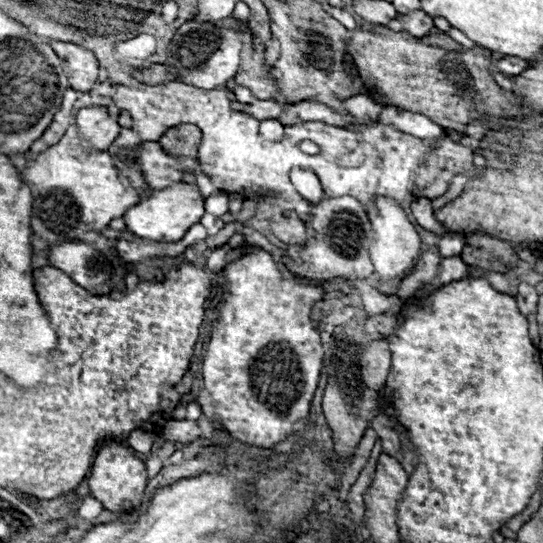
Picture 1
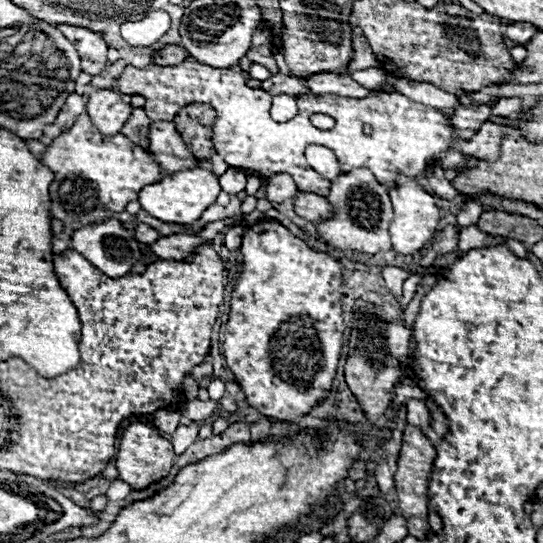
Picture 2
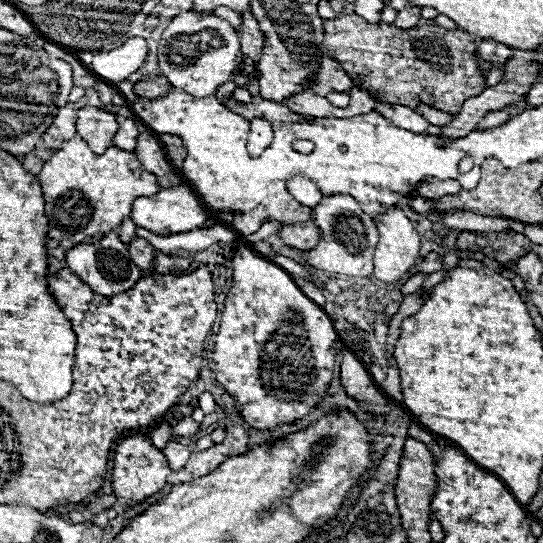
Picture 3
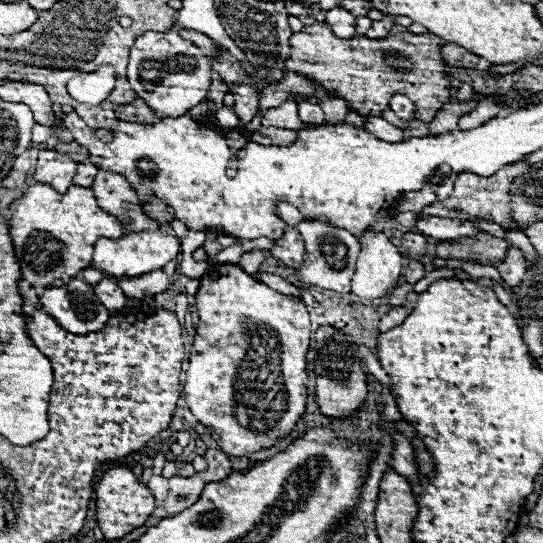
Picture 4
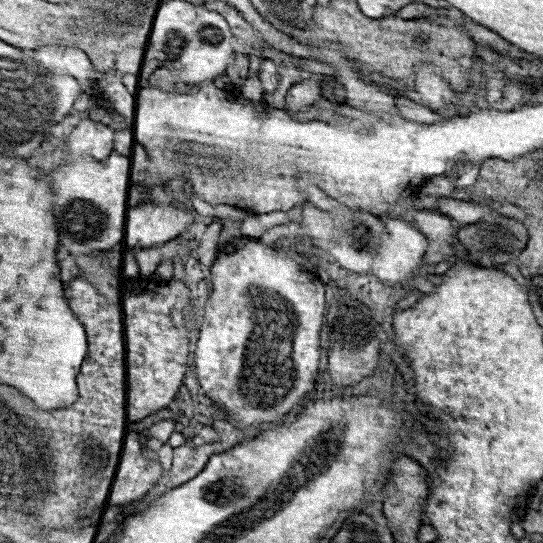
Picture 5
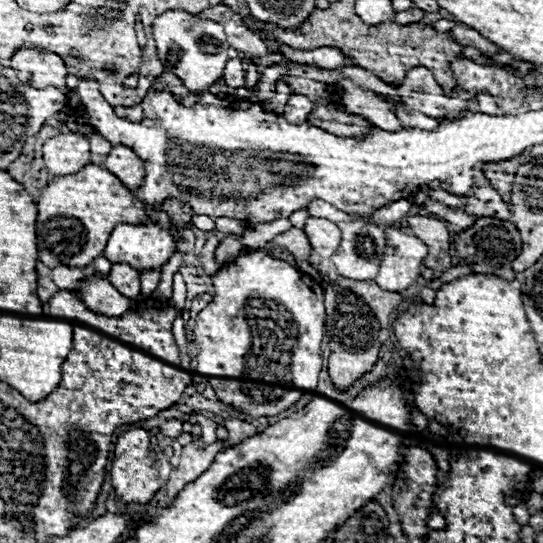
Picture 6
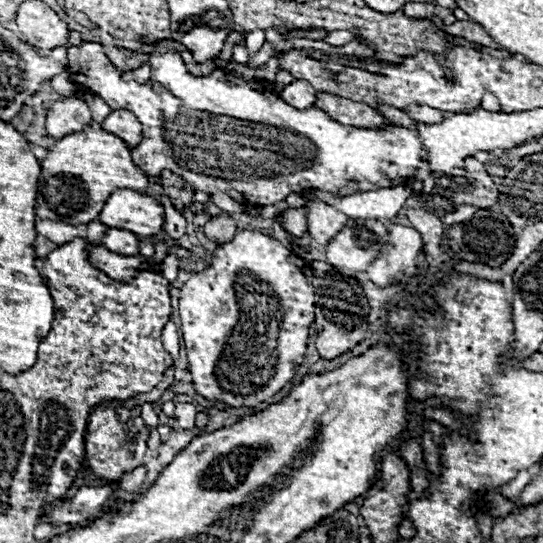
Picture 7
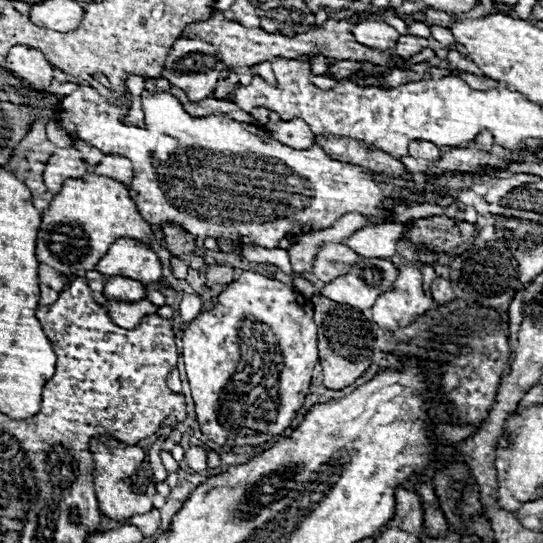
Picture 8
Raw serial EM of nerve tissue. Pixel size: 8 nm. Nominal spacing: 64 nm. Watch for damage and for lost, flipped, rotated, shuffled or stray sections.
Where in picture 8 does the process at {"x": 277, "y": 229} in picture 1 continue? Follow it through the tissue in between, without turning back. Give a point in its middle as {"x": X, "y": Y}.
{"x": 334, "y": 260}

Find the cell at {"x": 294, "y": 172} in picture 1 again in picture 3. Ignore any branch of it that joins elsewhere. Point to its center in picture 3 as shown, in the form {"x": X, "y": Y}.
{"x": 303, "y": 189}

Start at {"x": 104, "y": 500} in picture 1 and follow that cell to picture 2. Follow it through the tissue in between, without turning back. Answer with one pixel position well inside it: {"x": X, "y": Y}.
{"x": 144, "y": 457}

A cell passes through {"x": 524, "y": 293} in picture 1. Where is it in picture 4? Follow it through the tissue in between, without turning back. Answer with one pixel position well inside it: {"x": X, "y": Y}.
{"x": 513, "y": 270}

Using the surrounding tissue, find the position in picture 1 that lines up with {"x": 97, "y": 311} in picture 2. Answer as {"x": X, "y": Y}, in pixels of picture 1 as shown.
{"x": 76, "y": 328}

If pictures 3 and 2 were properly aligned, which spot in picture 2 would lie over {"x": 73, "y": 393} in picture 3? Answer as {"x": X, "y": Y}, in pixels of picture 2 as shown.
{"x": 81, "y": 373}

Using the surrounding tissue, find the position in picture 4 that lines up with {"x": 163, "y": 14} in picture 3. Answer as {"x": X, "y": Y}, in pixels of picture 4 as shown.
{"x": 131, "y": 39}

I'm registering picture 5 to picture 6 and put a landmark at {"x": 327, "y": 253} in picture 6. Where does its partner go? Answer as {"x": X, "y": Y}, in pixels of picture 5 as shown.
{"x": 329, "y": 247}

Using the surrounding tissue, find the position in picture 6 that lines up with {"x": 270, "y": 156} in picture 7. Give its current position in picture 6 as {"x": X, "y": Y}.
{"x": 272, "y": 176}

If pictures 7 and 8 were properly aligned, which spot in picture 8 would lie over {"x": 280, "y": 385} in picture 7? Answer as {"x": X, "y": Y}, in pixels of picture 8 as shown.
{"x": 286, "y": 425}

